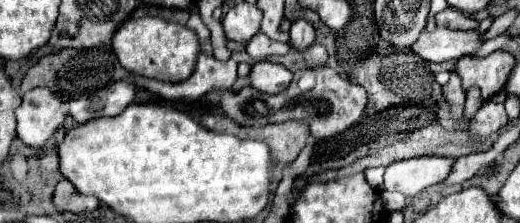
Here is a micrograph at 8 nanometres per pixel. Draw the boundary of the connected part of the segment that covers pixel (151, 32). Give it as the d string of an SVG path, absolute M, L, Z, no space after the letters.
M145 16L137 20L129 18L125 24L117 28L111 48L127 72L139 74L145 78L163 80L163 82L187 80L193 74L197 54L199 54L199 42L193 30L175 22L167 22L157 16Z

